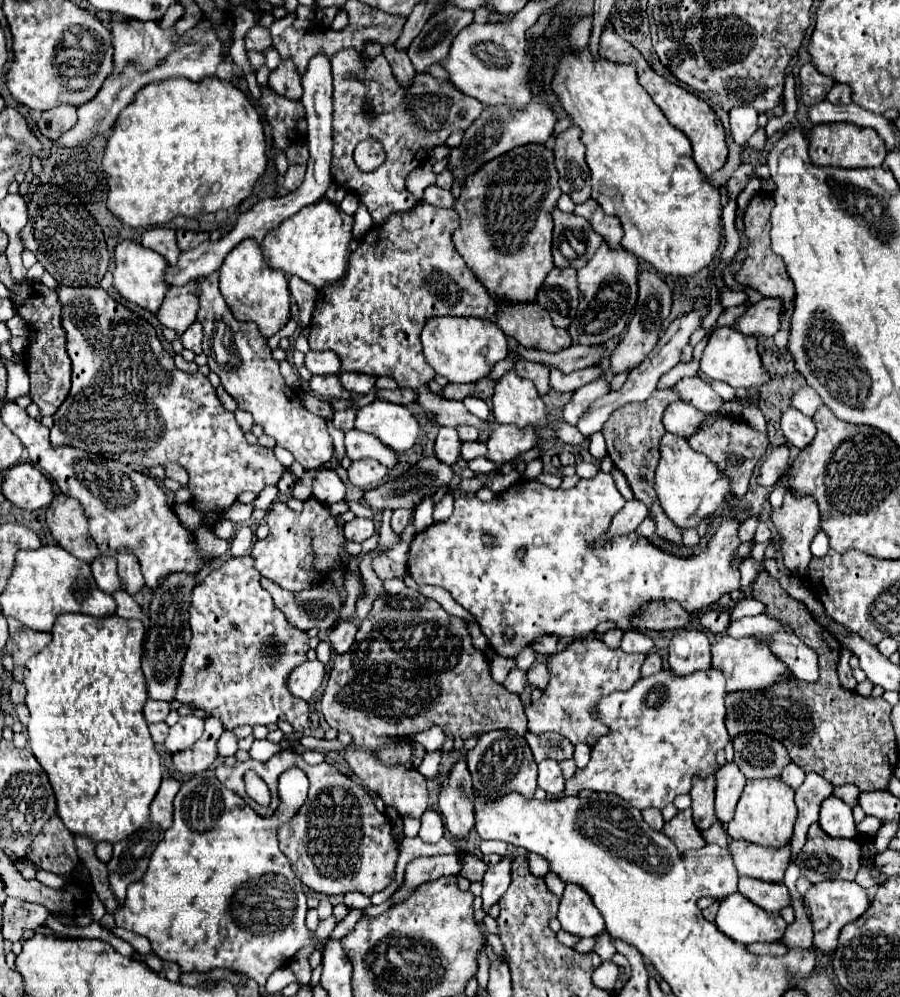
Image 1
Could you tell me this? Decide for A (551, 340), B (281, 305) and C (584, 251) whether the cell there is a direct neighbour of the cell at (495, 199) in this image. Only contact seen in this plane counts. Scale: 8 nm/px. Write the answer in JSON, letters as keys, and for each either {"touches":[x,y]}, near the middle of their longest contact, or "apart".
{"A":{"touches":[515,302]},"B":"apart","C":{"touches":[552,237]}}

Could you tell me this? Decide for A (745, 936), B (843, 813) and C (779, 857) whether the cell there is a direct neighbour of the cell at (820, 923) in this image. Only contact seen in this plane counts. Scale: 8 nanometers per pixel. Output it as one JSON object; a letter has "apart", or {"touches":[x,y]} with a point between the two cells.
{"A":"apart","B":"apart","C":"apart"}

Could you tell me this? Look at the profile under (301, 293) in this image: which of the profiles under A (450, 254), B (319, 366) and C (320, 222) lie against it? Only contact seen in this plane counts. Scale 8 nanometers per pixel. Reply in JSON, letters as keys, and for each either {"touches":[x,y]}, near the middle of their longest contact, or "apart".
{"A":{"touches":[314,308]},"B":"apart","C":{"touches":[305,280]}}

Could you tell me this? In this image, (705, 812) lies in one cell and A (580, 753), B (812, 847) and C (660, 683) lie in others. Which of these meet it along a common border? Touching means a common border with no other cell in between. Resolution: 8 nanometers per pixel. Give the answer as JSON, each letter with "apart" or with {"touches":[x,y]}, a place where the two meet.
{"A":"apart","B":"apart","C":{"touches":[701,778]}}

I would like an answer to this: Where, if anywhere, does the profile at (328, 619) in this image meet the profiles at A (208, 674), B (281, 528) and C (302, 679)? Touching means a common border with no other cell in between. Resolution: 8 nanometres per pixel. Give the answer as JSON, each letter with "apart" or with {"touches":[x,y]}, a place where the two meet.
{"A":{"touches":[279,608]},"B":{"touches":[286,588]},"C":"apart"}

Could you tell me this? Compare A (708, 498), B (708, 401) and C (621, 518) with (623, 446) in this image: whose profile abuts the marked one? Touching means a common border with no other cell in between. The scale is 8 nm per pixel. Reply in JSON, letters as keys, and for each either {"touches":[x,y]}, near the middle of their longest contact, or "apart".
{"A":{"touches":[655,489]},"B":{"touches":[676,393]},"C":{"touches":[643,504]}}

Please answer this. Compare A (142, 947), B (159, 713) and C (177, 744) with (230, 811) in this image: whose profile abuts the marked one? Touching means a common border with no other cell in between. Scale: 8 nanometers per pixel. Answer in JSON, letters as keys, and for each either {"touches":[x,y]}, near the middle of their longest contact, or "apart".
{"A":{"touches":[137,934]},"B":"apart","C":"apart"}

